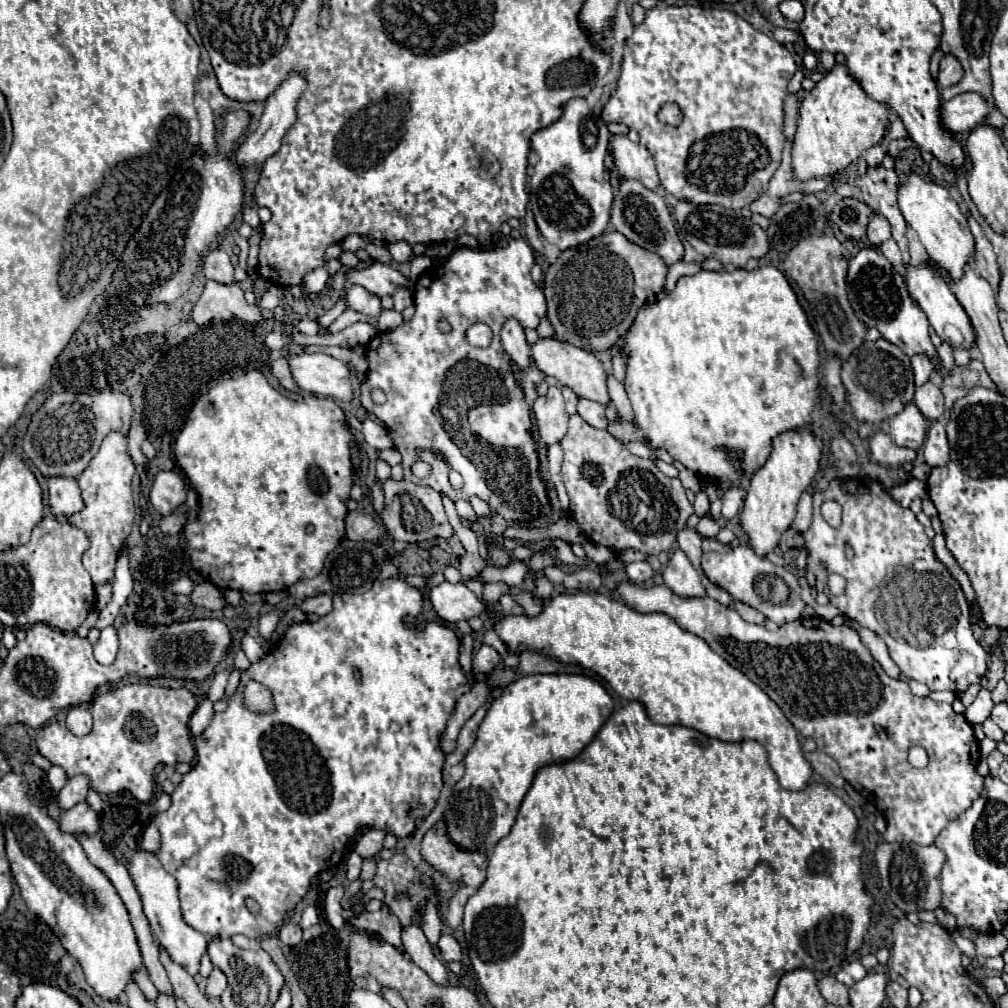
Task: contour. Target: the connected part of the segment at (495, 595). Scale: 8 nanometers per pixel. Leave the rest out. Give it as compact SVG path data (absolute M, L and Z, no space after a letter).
M503 582L497 584L485 584L485 600L489 604L497 604L497 600L503 596L503 592L507 590L507 586Z

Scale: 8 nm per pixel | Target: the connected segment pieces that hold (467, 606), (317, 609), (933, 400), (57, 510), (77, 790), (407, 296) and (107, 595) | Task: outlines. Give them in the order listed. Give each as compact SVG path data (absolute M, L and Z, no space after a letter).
M443 582L429 592L429 600L435 608L435 612L445 620L445 622L459 622L467 620L471 616L483 616L483 614L493 614L489 606L479 600L465 584L451 584Z
M319 594L319 596L313 596L313 598L307 598L307 600L301 604L303 612L315 612L317 616L329 614L329 612L331 612L331 606L333 606L331 594Z
M925 382L923 386L917 388L915 404L931 420L939 420L943 416L943 412L945 412L943 394L941 394L941 390L933 382Z
M49 478L49 506L55 516L71 516L83 510L83 500L77 480Z
M73 776L67 780L67 784L63 786L63 790L59 792L59 806L63 810L73 808L75 804L83 802L87 798L89 792L89 782L85 776Z
M397 288L397 292L393 294L393 300L395 300L395 310L403 312L407 306L413 304L413 294L405 288Z
M105 582L103 586L95 586L95 594L97 594L97 610L103 610L107 604L109 604L109 600L111 600L111 596L113 596L113 592L111 592L111 582Z

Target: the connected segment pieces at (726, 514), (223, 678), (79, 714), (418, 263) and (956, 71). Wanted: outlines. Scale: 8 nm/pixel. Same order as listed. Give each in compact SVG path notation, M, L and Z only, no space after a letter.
M725 488L721 500L723 500L723 518L725 520L733 518L743 502L743 488Z
M223 670L223 672L215 674L215 678L211 682L211 688L209 688L209 700L211 702L217 702L217 700L221 700L225 696L227 678L229 678L229 670Z
M73 706L67 712L67 726L75 736L85 736L91 732L93 718L87 706Z
M422 255L415 257L411 261L410 279L412 281L417 281L419 279L419 276L421 276L421 274L423 274L425 270L429 270L429 268L432 268L432 266L432 260L428 256Z
M947 54L947 56L941 60L939 74L937 74L937 84L941 84L941 86L953 86L953 84L957 84L961 78L963 78L963 66L959 64L959 60L957 60L955 56Z

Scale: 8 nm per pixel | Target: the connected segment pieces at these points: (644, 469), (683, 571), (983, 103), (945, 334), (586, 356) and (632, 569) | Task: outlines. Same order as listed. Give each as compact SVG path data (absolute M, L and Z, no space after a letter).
M579 414L569 418L569 430L561 440L561 448L565 454L561 476L571 500L569 512L591 542L617 550L635 548L649 556L671 550L677 532L685 528L687 518L693 514L679 478L667 478L651 460L633 456L607 430L589 426Z
M677 550L663 568L663 584L681 598L701 598L705 596L705 586L689 558Z
M965 92L941 104L941 126L951 134L971 132L989 116L991 110L991 104L983 96Z
M921 264L919 268L915 266L905 266L905 272L903 272L905 280L907 280L907 288L911 292L911 296L915 298L915 302L923 308L923 312L927 314L927 320L929 324L935 328L937 336L951 344L953 348L965 348L965 350L971 350L975 346L975 330L971 326L971 320L967 316L967 312L963 310L963 306L959 304L959 300L955 298L955 294L951 292L947 280L931 266L925 266Z
M555 338L537 340L531 346L531 352L533 352L533 360L537 362L541 372L545 372L547 376L555 376L561 386L571 388L579 398L595 400L595 402L599 402L603 406L607 406L611 402L609 392L607 392L607 374L605 374L603 362L593 352L571 346L567 342L559 342Z
M631 562L627 564L627 578L633 584L645 584L653 578L653 568L647 562Z

